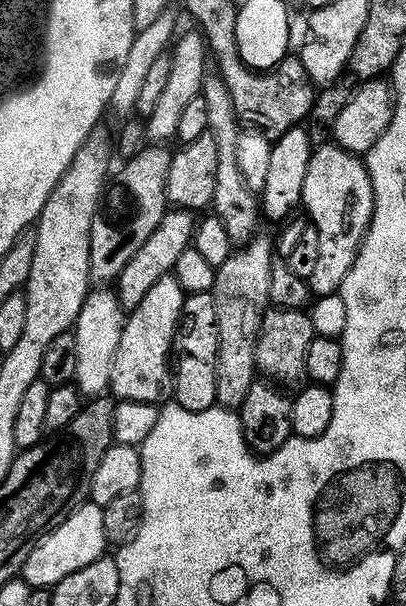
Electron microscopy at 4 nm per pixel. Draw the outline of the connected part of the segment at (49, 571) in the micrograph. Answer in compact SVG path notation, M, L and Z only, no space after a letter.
M85 500L58 524L46 537L37 542L30 556L24 561L22 577L29 586L51 588L58 585L70 572L86 568L94 560L105 557L104 546L109 545L104 527L104 511L91 500Z

